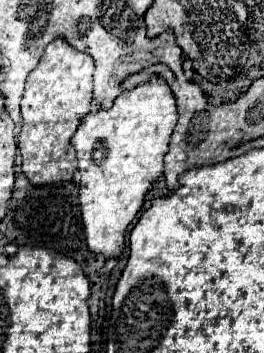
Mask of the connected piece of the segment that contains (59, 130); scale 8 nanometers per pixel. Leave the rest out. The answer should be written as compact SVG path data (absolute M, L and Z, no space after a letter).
M54 38L40 64L28 74L22 98L22 132L18 148L22 154L22 172L36 186L72 180L76 170L76 152L70 142L84 114L92 110L92 72L94 60L86 52L76 50L64 38Z

